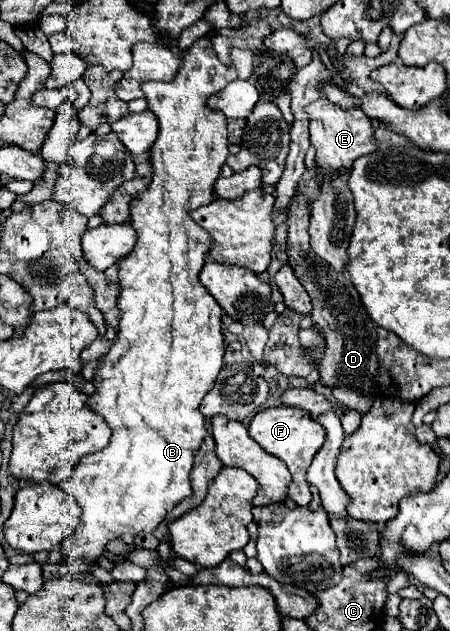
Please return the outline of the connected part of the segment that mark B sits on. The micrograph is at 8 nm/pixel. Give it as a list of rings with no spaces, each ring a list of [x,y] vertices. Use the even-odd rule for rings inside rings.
[[[201,38],[195,46],[181,54],[183,64],[173,82],[147,82],[141,86],[149,110],[159,120],[159,136],[151,148],[153,180],[149,188],[131,204],[131,226],[137,232],[137,244],[129,256],[117,262],[121,288],[119,334],[109,354],[101,360],[101,368],[93,380],[97,392],[89,398],[89,408],[93,408],[93,412],[97,412],[109,424],[113,434],[109,444],[101,452],[85,456],[71,476],[73,498],[83,510],[81,526],[73,536],[61,542],[63,562],[71,574],[89,574],[91,566],[99,562],[111,540],[117,540],[123,534],[137,536],[139,532],[153,532],[165,520],[169,510],[193,494],[193,456],[207,436],[207,424],[199,412],[199,406],[223,368],[225,338],[221,328],[223,310],[199,282],[199,272],[213,242],[209,240],[209,234],[193,222],[189,212],[211,204],[215,180],[219,178],[221,166],[229,156],[227,118],[221,112],[209,110],[207,98],[221,92],[221,88],[233,80],[251,78],[259,62],[249,50],[237,48],[231,52],[231,58],[233,66],[221,64],[209,38]]]

